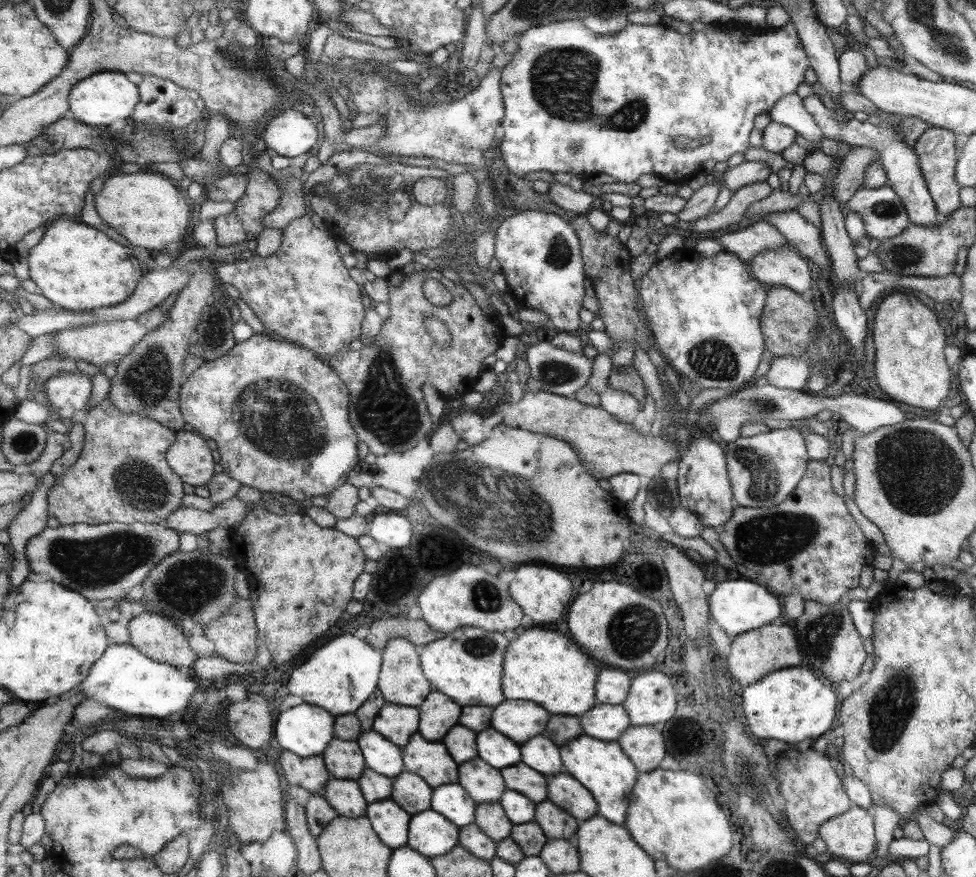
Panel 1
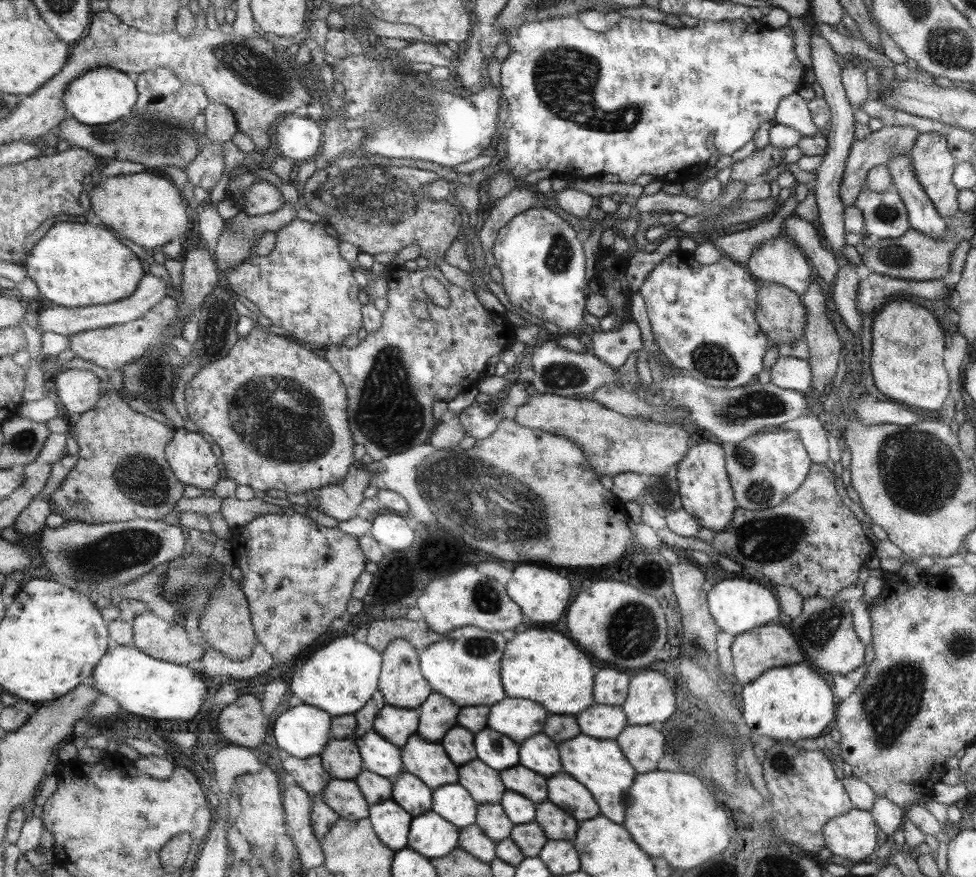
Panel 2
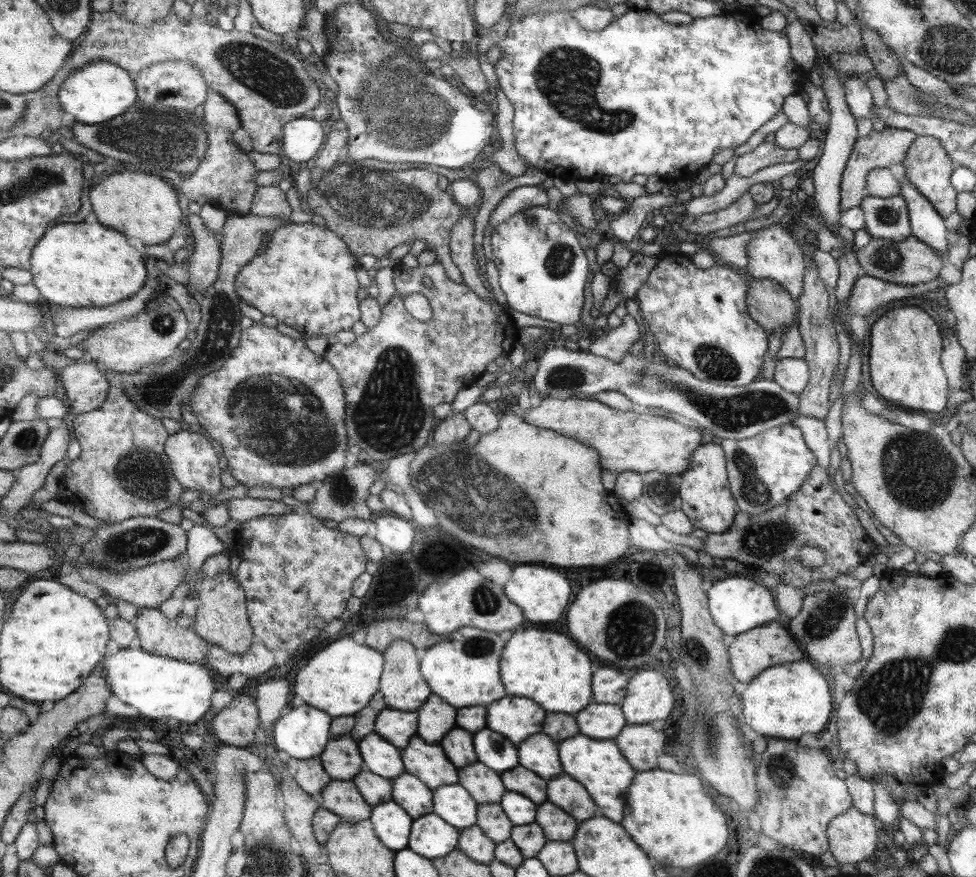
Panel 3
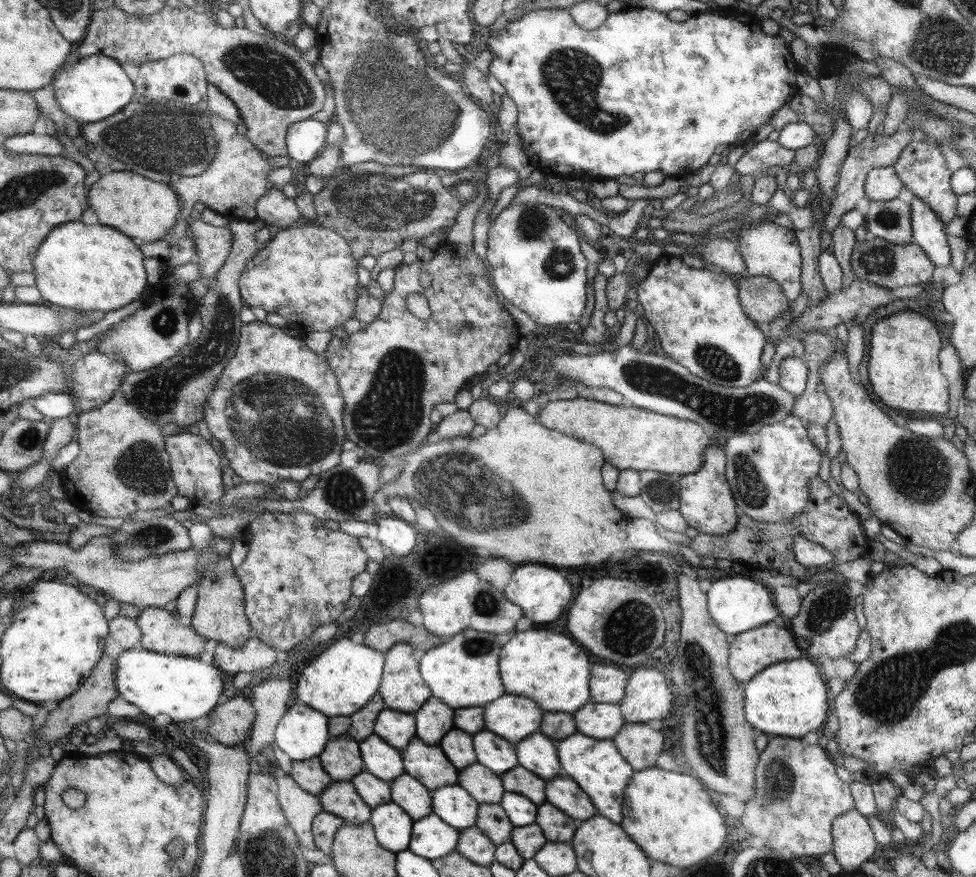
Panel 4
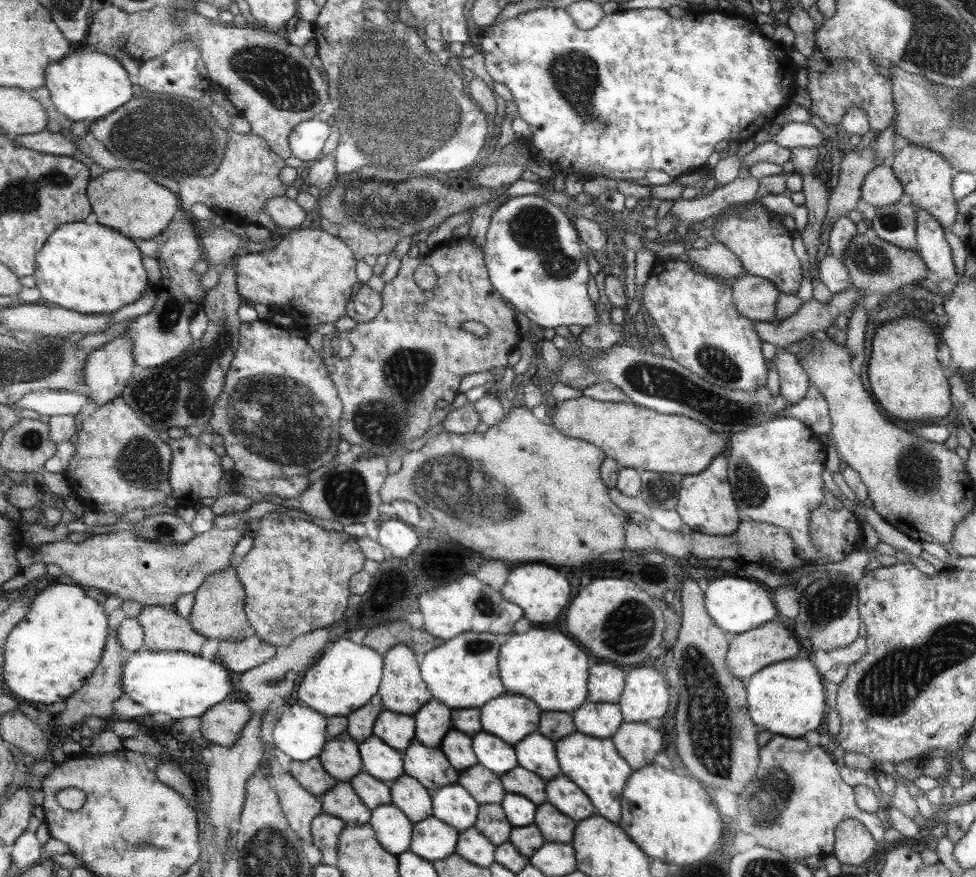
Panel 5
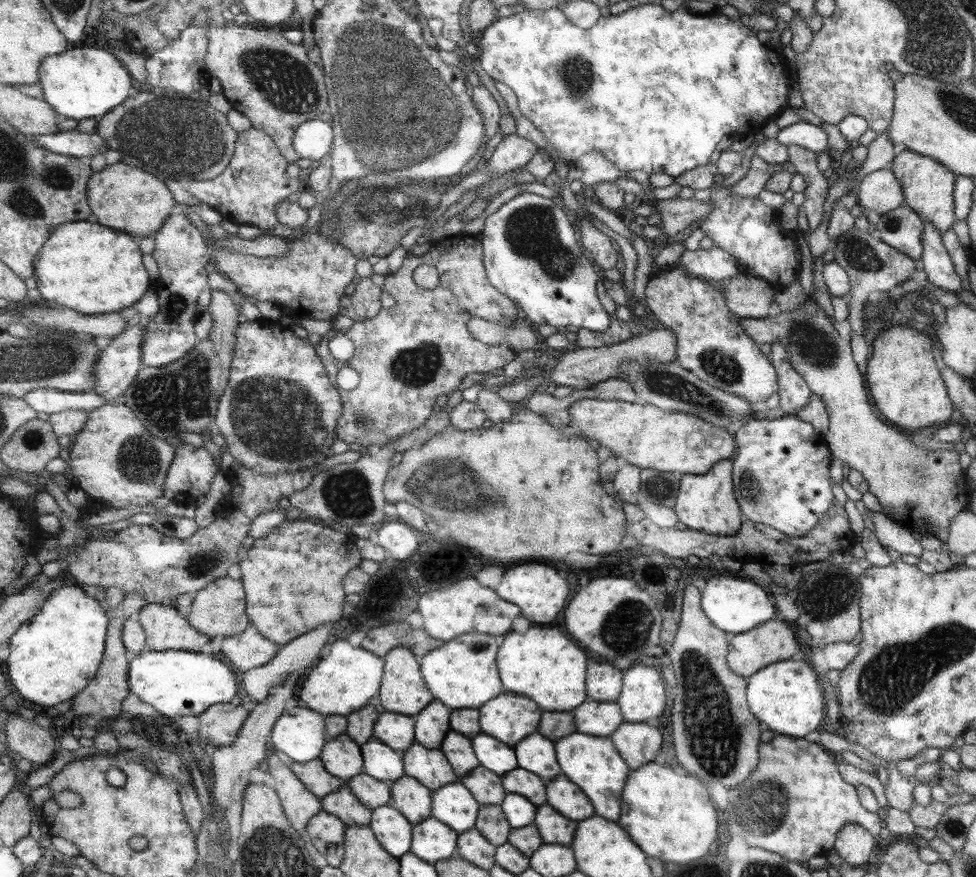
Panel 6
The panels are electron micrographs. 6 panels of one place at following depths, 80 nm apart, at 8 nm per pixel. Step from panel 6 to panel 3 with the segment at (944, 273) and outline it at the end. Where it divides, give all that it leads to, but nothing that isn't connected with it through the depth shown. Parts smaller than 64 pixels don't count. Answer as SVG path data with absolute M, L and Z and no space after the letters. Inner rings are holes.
M903 177L899 183L899 190L902 198L906 200L906 208L909 212L910 236L926 243L940 255L946 254L946 229L942 216L934 210L933 204L928 199L919 194L907 178Z

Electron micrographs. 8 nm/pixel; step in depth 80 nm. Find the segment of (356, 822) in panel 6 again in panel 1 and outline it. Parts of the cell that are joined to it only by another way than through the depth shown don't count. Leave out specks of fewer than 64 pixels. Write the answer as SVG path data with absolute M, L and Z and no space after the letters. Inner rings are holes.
M333 776L324 794L339 815L347 818L367 817L370 803L364 797L359 781Z

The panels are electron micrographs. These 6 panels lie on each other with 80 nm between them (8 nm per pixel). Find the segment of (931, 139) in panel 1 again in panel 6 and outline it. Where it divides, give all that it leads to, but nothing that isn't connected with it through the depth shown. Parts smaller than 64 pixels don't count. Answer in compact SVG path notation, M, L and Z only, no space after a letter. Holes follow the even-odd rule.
M897 149L889 164L895 180L902 186L902 194L907 207L915 211L922 220L933 224L940 233L954 224L954 182L955 173L929 155L920 155L915 151Z

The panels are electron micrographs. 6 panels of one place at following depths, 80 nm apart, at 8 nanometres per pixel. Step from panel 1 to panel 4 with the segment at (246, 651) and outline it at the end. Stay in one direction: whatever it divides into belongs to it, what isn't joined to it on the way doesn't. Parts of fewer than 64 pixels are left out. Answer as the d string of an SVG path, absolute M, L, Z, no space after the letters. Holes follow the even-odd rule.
M223 557L218 560L218 563L209 565L203 572L197 586L198 590L198 605L194 614L192 626L200 635L203 635L209 640L216 640L219 643L225 643L233 648L241 648L246 642L249 642L254 634L254 627L251 626L250 618L246 613L246 591L243 583L239 580L236 574L236 569L233 568L229 557Z

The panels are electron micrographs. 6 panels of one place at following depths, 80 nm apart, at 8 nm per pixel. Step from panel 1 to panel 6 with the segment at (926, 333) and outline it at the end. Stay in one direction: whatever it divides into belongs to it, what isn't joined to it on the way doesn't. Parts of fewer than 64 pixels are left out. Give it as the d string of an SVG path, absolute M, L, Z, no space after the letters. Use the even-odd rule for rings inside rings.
M893 326L881 332L871 346L871 358L863 367L871 398L885 421L911 432L934 422L949 420L953 408L947 398L948 392L945 392L945 382L939 376L940 370L935 366L936 360L931 356L933 344L927 334L908 326Z

